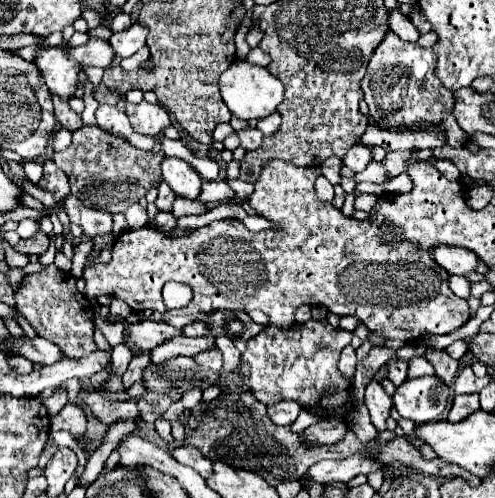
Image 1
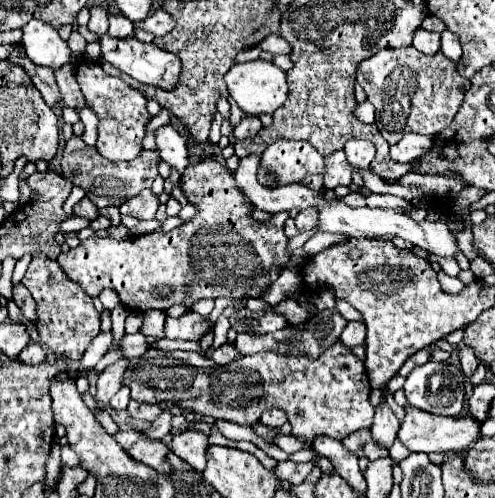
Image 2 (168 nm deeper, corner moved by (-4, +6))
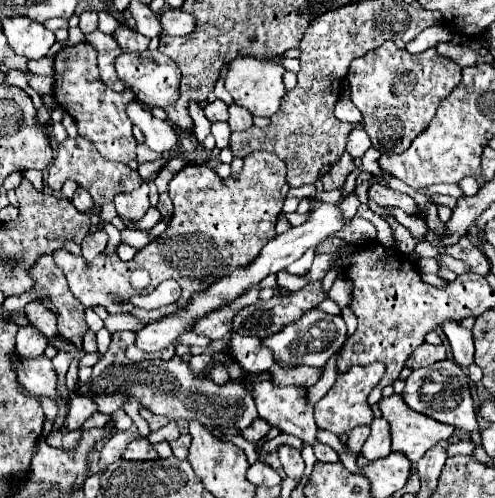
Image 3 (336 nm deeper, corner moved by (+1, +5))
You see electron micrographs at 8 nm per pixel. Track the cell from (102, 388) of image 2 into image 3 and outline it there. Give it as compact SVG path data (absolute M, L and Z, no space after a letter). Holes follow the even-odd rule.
M82 395L82 397L78 397L78 399L72 397L70 411L68 411L66 419L64 419L64 425L66 425L68 429L80 429L80 425L82 425L88 417L92 417L96 411L98 411L98 405L96 405L96 401L94 401L92 397L88 397L88 395Z

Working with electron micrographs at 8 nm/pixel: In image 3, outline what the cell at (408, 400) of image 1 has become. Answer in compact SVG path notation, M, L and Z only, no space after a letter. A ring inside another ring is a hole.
M450 359L432 363L428 367L418 369L418 371L412 371L410 377L406 379L406 387L402 391L402 397L410 409L424 413L440 423L448 423L448 425L464 429L468 433L478 429L476 411L474 411L474 403L472 403L470 387L468 387L468 377L466 377L464 369L458 367Z

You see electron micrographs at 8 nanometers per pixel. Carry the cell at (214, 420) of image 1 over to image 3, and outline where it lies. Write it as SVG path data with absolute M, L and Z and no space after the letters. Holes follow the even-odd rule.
M356 427L354 431L350 431L348 441L346 441L348 449L358 455L358 453L362 451L362 445L364 445L364 441L368 439L368 435L370 435L370 429L368 429L368 427Z

